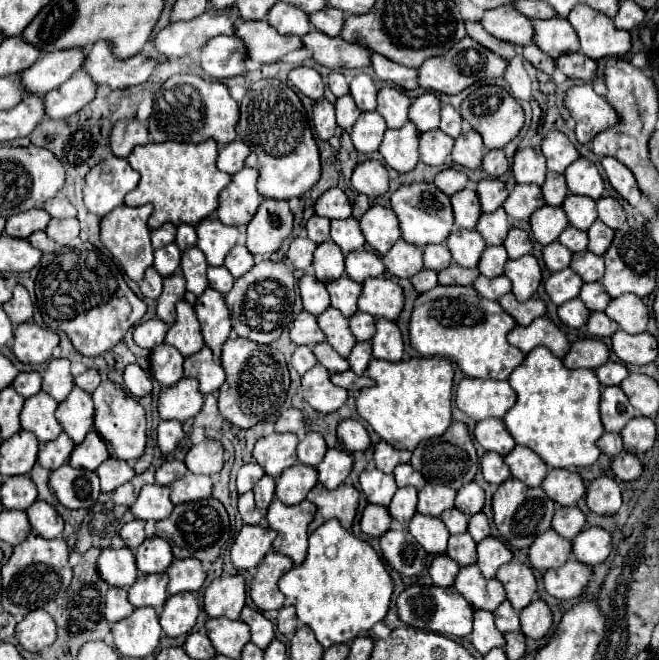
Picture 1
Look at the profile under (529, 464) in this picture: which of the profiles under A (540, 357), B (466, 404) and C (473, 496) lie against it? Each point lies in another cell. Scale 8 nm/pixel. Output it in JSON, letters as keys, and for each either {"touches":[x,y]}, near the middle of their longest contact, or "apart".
{"A":{"touches":[535,453]},"B":"apart","C":"apart"}

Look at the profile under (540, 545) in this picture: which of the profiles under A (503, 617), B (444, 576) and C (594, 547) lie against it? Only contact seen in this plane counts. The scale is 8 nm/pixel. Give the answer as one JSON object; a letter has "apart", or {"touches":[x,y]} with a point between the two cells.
{"A":"apart","B":"apart","C":{"touches":[571,549]}}

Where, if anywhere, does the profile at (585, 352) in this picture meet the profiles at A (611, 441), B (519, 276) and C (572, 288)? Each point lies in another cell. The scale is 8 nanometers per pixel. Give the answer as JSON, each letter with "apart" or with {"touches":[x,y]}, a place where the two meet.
{"A":"apart","B":"apart","C":"apart"}

